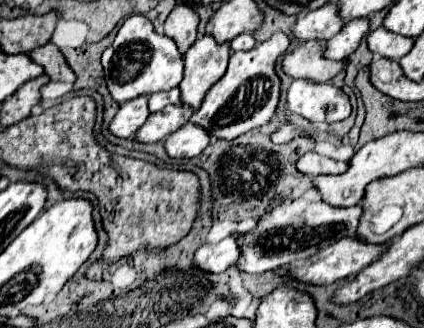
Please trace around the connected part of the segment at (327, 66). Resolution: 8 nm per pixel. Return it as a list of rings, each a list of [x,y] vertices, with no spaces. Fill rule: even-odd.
[[[311,39],[299,45],[293,53],[289,53],[283,59],[285,73],[289,73],[293,79],[331,81],[337,73],[341,73],[347,67],[349,61],[323,59],[323,47],[327,47],[327,41],[319,41],[319,39]]]

